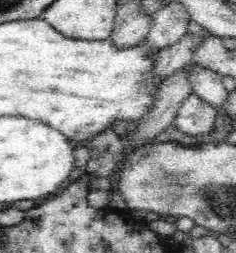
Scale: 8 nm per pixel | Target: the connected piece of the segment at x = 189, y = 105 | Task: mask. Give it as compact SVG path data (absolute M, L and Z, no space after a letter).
M190 93L178 110L173 125L182 131L184 135L192 137L202 137L206 133L215 130L214 120L218 111L203 103L203 101L194 93Z

